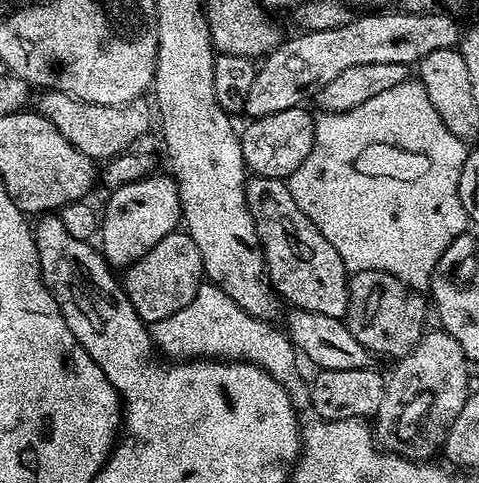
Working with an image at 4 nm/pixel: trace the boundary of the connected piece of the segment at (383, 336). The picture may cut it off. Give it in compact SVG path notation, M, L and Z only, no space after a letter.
M378 270L352 271L349 276L349 303L343 319L345 327L351 332L351 336L355 336L355 340L359 340L359 344L363 344L363 348L369 350L370 355L386 354L391 360L405 358L419 344L422 334L427 330L427 325L425 325L427 298L426 295L424 298L421 294L424 293L418 292L414 287L387 272L379 272Z

